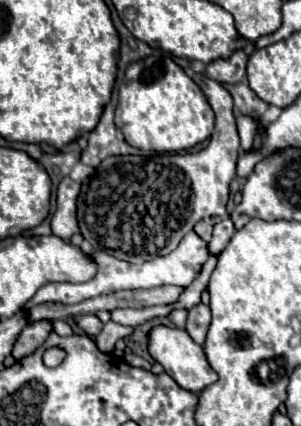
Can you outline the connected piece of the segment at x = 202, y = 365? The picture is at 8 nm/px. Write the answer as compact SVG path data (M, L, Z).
M157 326L149 334L149 354L165 368L165 372L183 388L193 394L199 394L213 382L217 382L217 374L209 366L205 352L199 344L193 342L193 338L179 328L169 328L169 326Z

